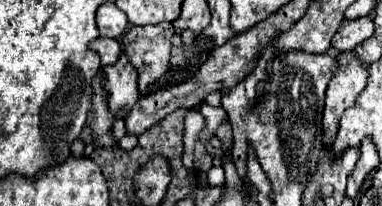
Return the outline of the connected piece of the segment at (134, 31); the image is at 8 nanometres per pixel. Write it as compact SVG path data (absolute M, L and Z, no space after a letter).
M162 23L154 27L130 27L122 37L124 53L138 71L140 95L146 95L148 87L170 71L172 35L172 23Z

